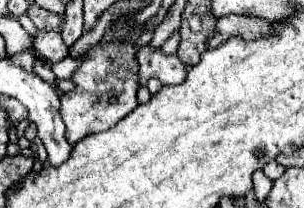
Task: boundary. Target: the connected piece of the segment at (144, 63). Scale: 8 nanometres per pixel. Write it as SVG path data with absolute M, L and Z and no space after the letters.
M142 46L138 54L140 72L138 72L138 86L146 86L146 82L154 76L164 86L182 84L186 80L186 66L180 62L178 56L166 56L160 50L152 50L150 46Z

